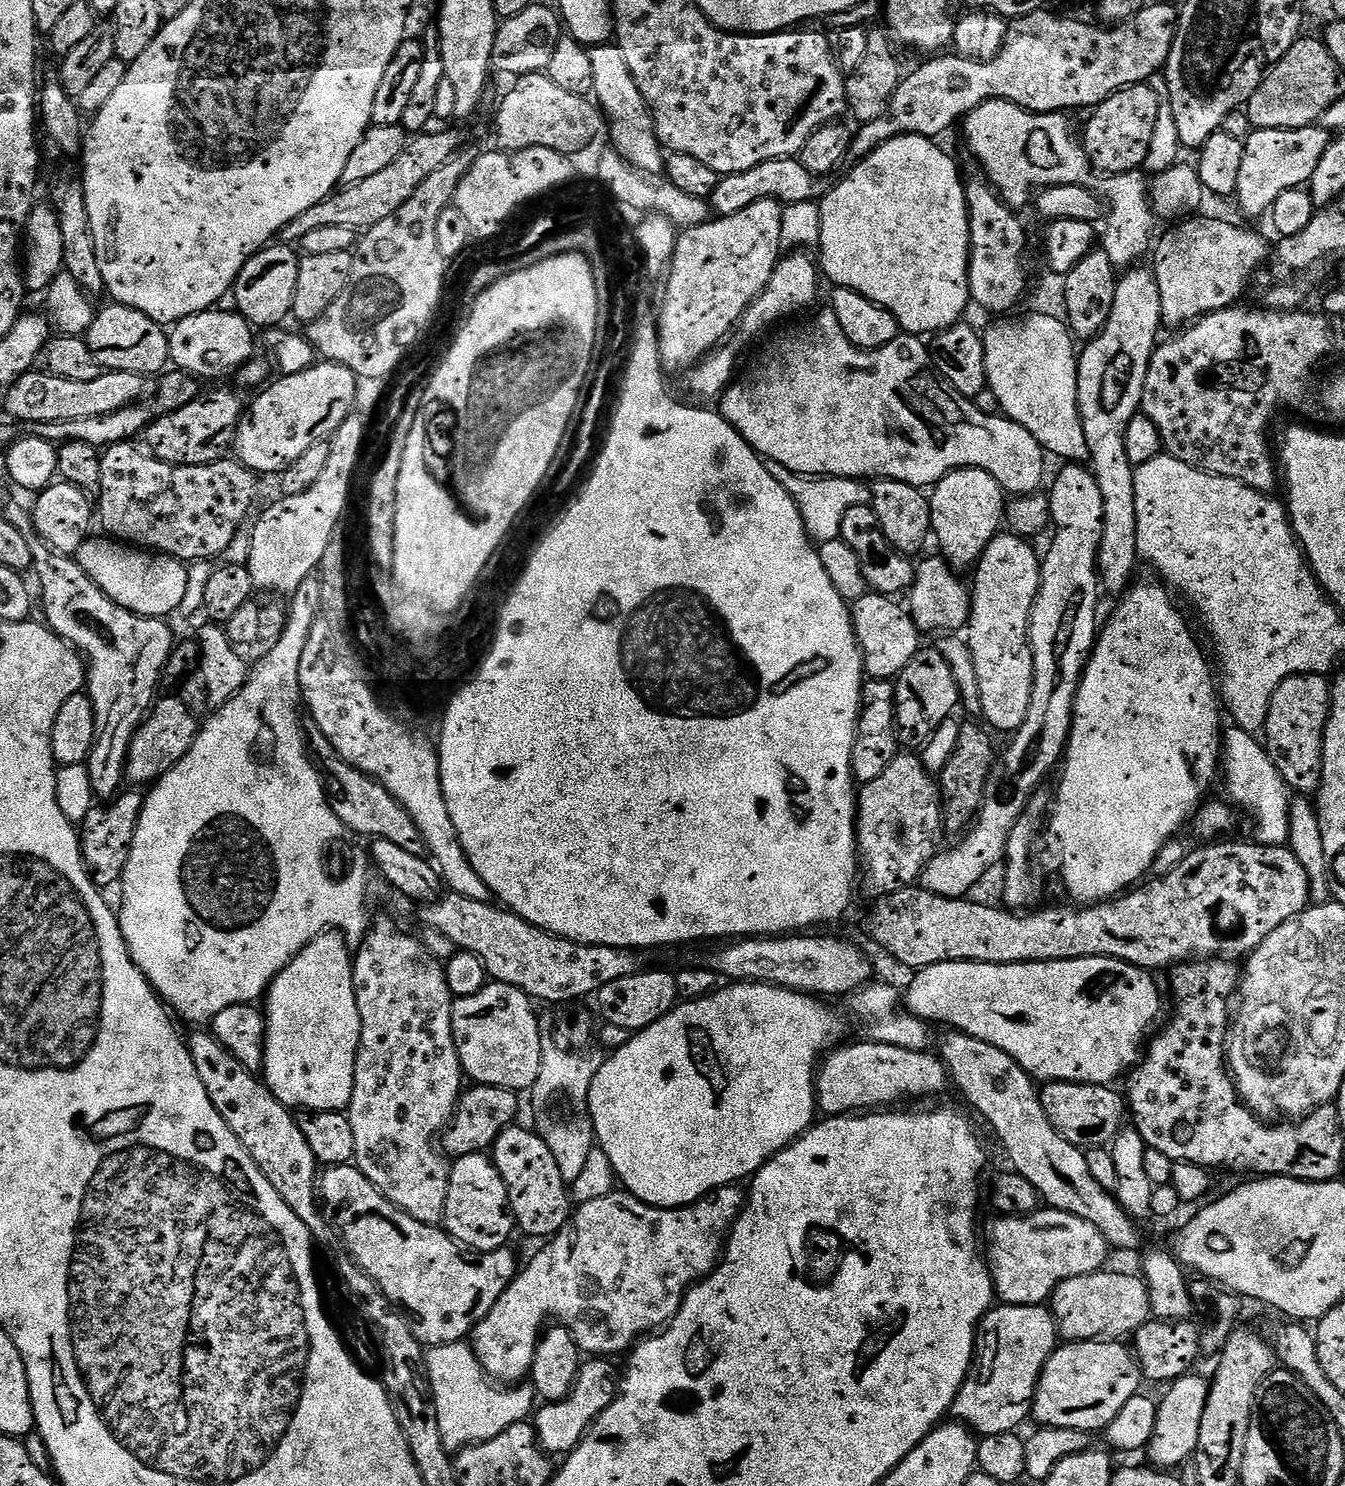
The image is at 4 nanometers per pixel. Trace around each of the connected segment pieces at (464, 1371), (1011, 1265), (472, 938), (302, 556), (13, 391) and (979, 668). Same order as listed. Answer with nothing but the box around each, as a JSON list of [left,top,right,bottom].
[[426,1343,538,1454],[982,1207,1110,1304],[420,892,642,1004],[246,414,364,598],[3,370,146,426],[966,531,1042,734]]

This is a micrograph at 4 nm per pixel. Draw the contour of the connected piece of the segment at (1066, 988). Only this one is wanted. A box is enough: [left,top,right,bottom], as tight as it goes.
[904,958,1160,1085]

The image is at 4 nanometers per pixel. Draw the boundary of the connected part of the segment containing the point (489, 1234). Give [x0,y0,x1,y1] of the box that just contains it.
[442,1152,514,1252]

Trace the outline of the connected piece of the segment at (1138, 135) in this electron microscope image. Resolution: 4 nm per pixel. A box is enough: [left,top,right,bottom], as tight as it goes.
[1082,83,1162,176]

